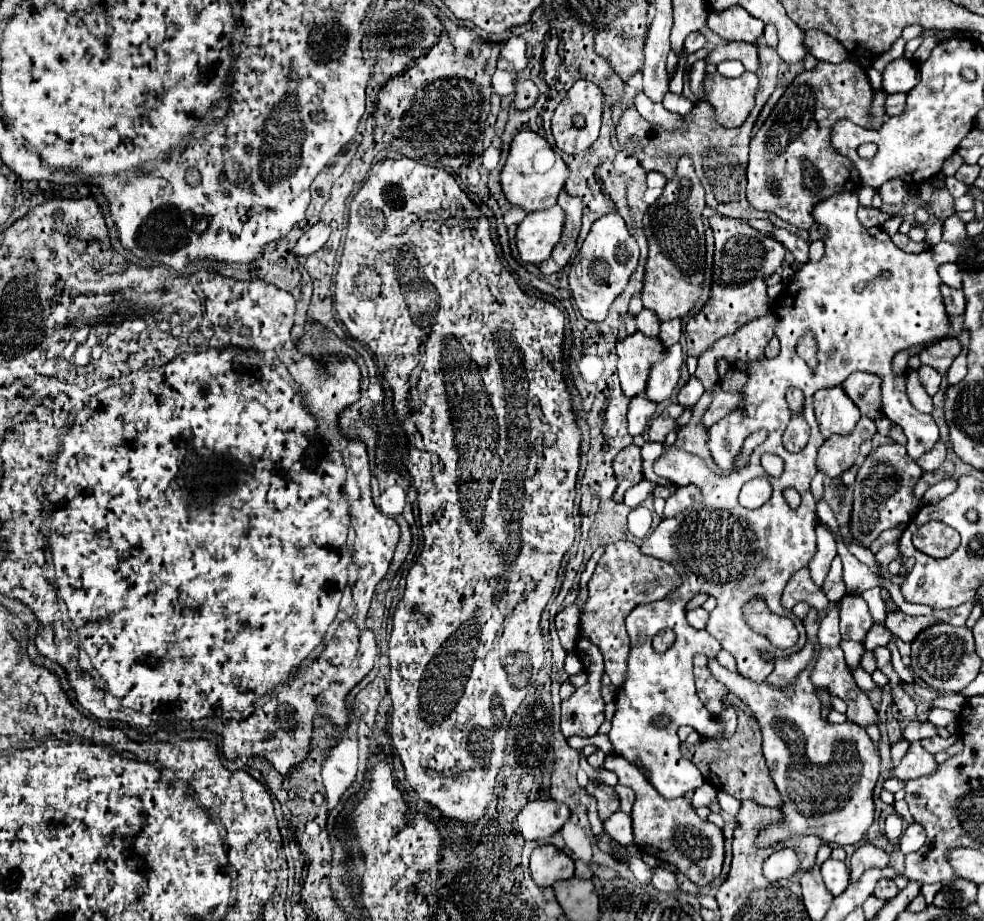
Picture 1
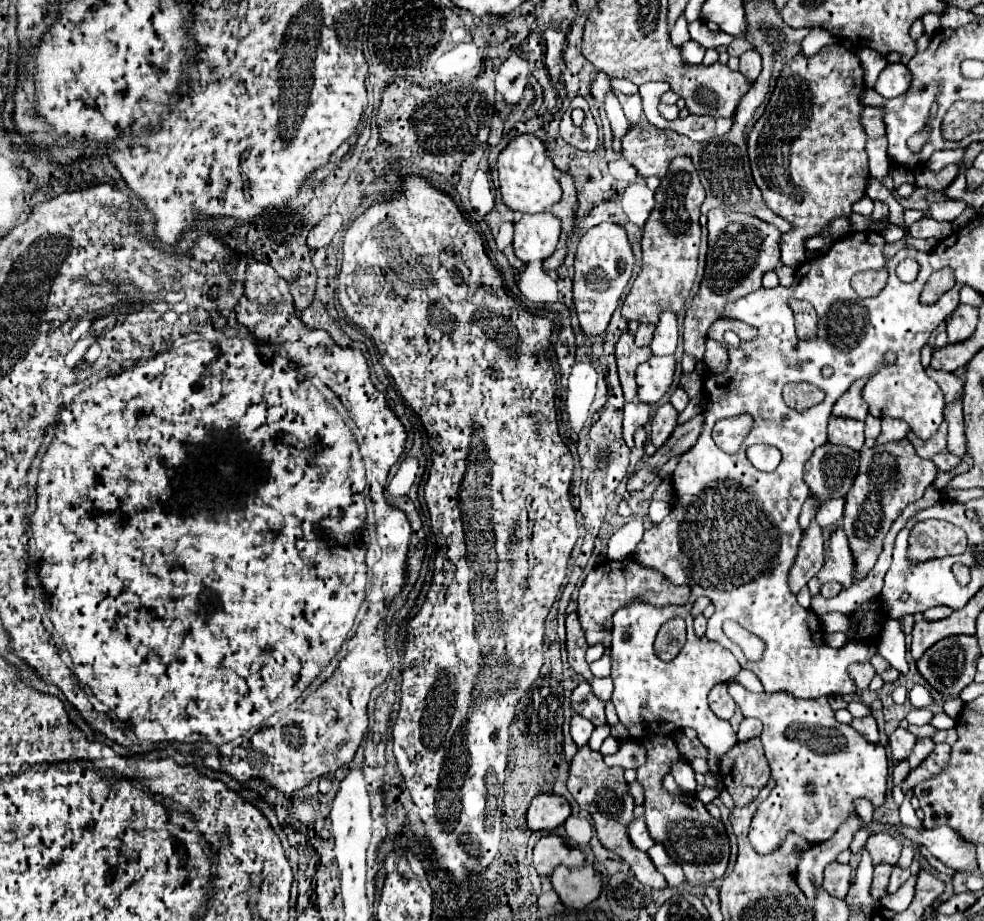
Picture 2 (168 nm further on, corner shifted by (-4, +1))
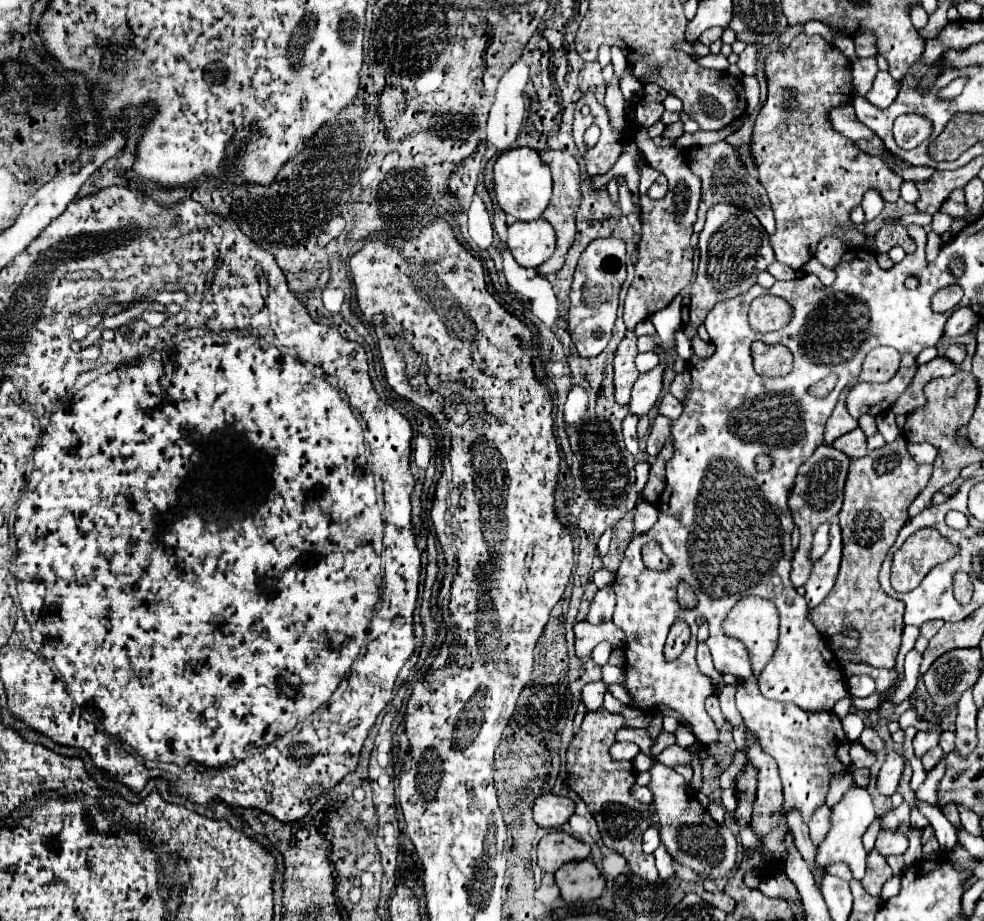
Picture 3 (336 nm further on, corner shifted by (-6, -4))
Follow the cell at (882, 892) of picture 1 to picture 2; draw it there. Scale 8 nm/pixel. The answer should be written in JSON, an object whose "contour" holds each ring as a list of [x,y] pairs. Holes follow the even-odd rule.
{"contour":[[[876,864],[874,866],[874,878],[872,878],[872,886],[870,886],[870,894],[874,900],[880,900],[886,894],[890,872],[892,872],[890,864]]]}

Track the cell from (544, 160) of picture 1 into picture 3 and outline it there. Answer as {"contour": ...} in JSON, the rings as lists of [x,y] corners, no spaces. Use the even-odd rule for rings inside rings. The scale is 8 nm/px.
{"contour":[[[516,147],[502,153],[494,165],[494,189],[496,199],[506,215],[516,217],[518,221],[540,219],[552,197],[552,175],[550,167],[542,161],[536,149]]]}

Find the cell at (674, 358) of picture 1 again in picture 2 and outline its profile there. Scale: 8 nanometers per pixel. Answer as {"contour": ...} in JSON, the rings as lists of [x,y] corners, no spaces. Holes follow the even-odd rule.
{"contour":[[[652,356],[636,370],[638,400],[644,404],[656,404],[672,384],[674,356]]]}

